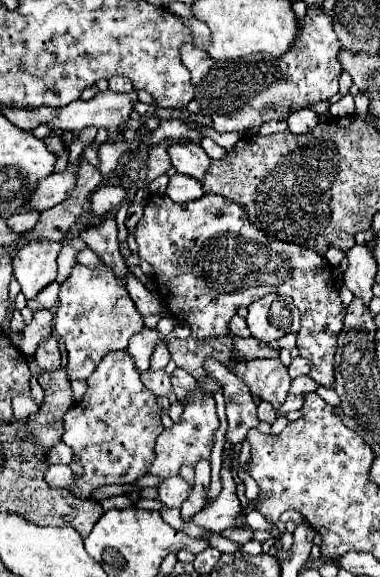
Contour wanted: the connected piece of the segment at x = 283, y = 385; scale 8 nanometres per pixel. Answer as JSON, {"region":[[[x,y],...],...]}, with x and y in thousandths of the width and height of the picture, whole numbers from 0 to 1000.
{"region":[[[668,622],[642,636],[621,633],[616,646],[653,667],[653,674],[695,695],[711,695],[732,709],[763,674],[763,653],[742,626],[726,622]]]}

